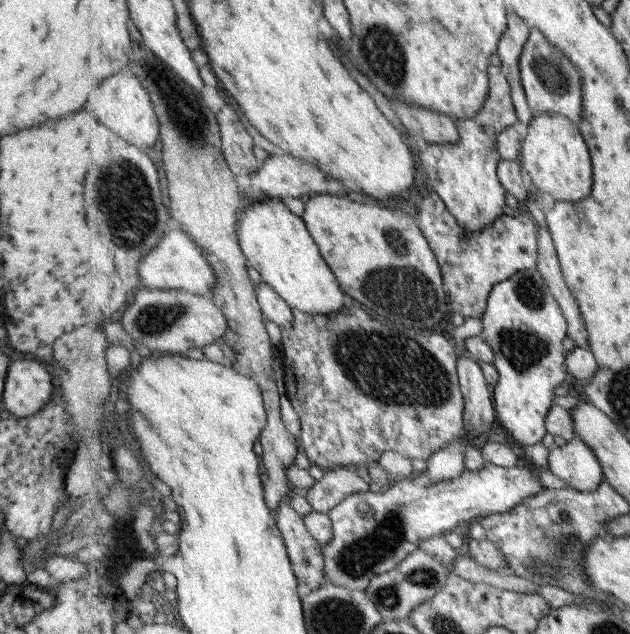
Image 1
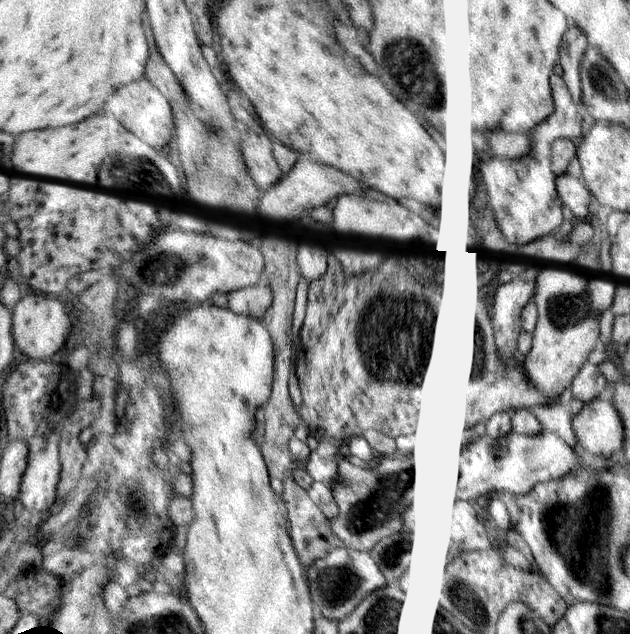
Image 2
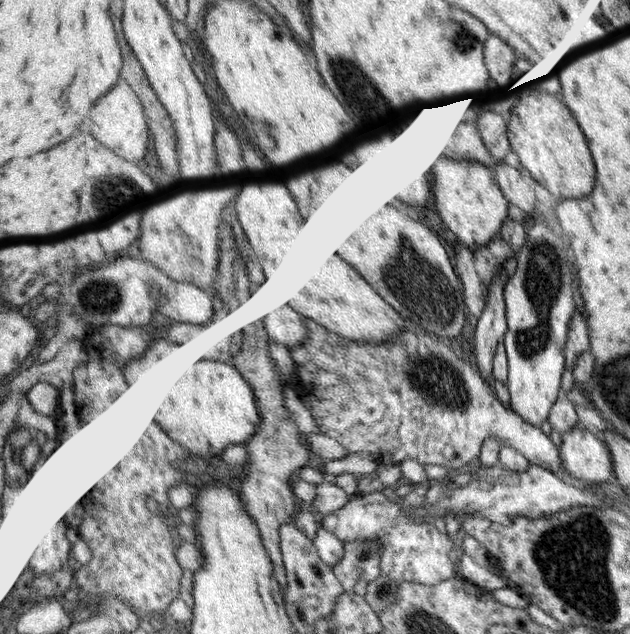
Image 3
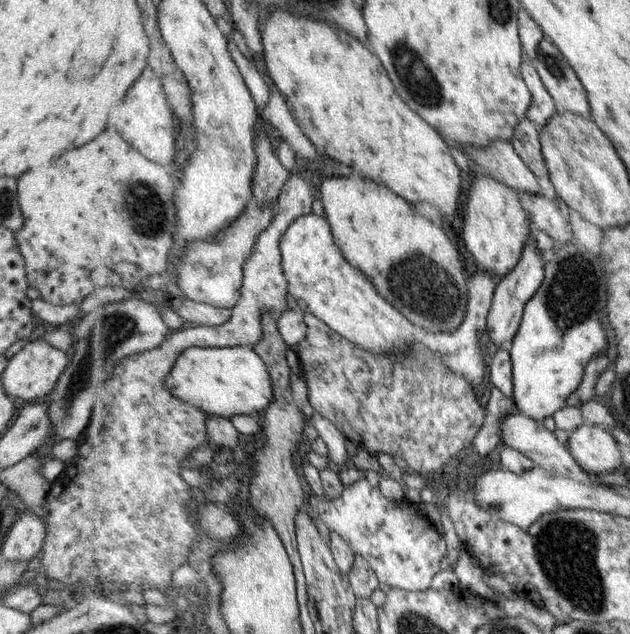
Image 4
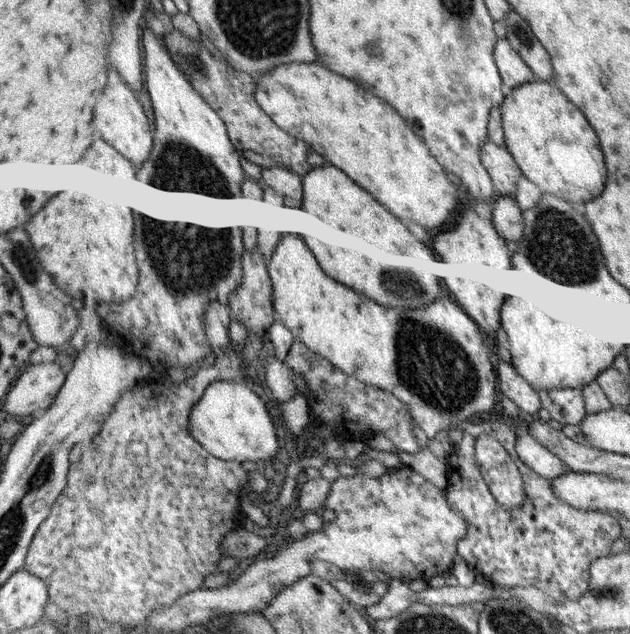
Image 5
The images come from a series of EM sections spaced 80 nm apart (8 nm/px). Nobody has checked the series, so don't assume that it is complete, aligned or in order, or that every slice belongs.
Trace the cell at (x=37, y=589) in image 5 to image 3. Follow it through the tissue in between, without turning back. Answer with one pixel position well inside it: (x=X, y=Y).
(x=51, y=542)

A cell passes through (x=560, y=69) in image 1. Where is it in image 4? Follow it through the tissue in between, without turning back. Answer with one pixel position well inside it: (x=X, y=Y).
(x=562, y=82)

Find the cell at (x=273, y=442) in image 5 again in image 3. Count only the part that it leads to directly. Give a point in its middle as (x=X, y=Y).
(x=200, y=407)

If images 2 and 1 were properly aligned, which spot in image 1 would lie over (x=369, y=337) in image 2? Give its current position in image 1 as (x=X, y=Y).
(x=367, y=367)

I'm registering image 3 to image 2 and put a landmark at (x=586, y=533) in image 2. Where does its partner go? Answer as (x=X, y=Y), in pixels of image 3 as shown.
(x=580, y=561)

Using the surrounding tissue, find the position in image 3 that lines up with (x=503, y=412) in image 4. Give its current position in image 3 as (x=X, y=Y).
(x=506, y=406)

